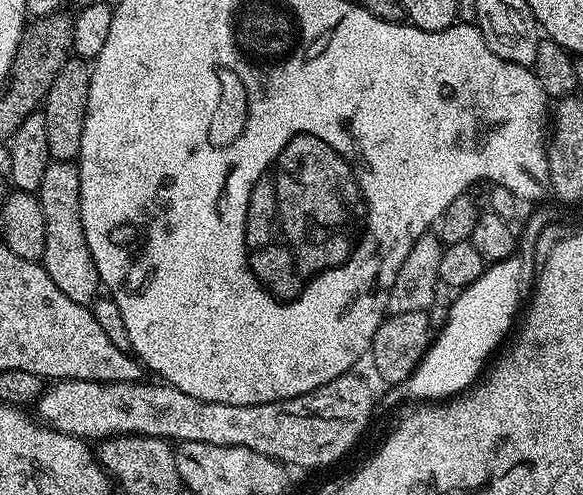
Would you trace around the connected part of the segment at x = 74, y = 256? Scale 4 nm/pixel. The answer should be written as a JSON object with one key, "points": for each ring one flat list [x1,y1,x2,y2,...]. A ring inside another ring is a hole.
{"points":[[50,162,48,169,44,169,44,181,40,181,36,194,44,209,42,266,64,297,83,305,93,304,100,295,100,280,96,261,92,261,92,249,88,249,88,237,84,237,84,221,80,217,80,173,77,162]]}

